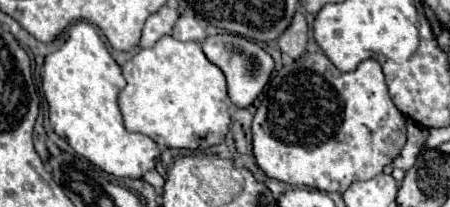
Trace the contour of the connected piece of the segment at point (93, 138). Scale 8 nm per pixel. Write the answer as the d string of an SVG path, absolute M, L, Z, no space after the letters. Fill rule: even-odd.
M76 22L68 28L62 46L44 58L42 66L42 92L48 102L48 116L54 132L64 138L80 156L84 156L94 166L116 178L142 178L148 170L154 168L160 152L156 142L144 134L128 132L122 124L122 114L118 110L118 92L126 86L120 66L114 62L104 42L100 40L96 26L90 22Z

